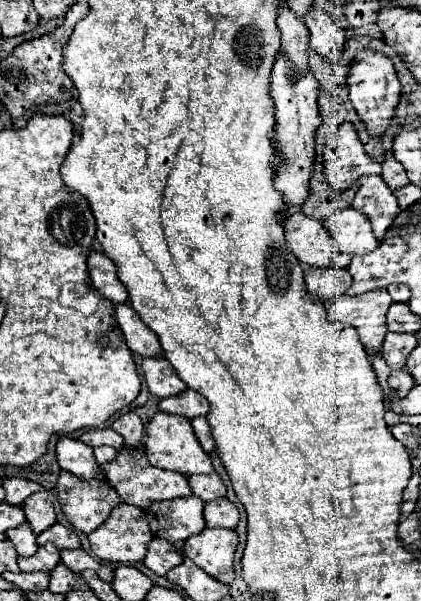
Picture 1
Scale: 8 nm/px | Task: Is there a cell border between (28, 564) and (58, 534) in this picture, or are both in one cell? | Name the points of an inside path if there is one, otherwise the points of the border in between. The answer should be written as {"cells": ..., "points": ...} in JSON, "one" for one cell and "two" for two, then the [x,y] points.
{"cells":"two","points":[[39,546],[44,546],[48,543],[53,543],[60,551]]}

